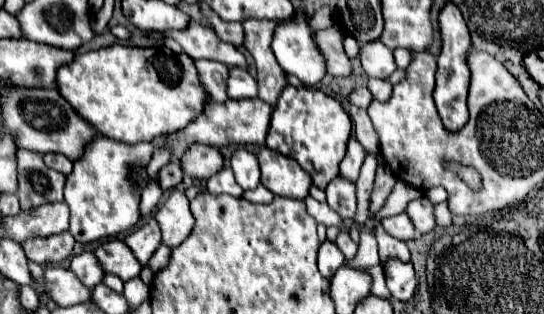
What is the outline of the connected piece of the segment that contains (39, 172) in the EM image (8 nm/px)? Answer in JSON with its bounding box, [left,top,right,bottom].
[17,150,65,210]

